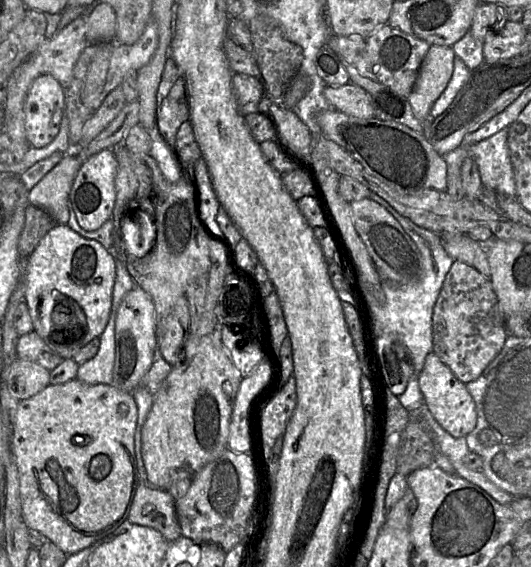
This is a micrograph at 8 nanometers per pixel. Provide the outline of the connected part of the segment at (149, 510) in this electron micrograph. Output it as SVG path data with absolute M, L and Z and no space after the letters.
M141 475L126 519L133 524L157 530L168 541L174 541L182 535L173 497L167 490L141 481Z

